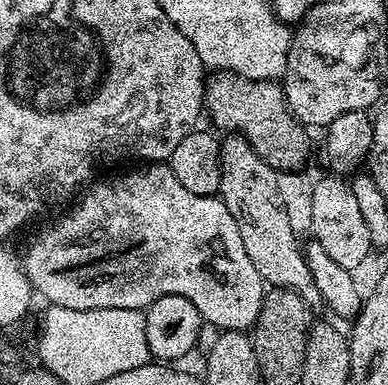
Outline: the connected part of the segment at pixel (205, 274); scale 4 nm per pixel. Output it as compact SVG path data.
M150 162L145 166L134 166L131 172L126 172L123 176L110 176L107 180L95 179L81 193L82 201L71 210L67 216L59 218L55 224L50 224L30 245L26 248L26 257L21 257L22 269L26 271L26 277L31 289L38 292L51 305L56 307L67 307L68 310L108 310L109 308L136 308L145 310L149 308L156 298L167 296L168 294L180 294L180 298L188 298L192 306L201 314L203 321L207 325L215 324L215 329L227 332L246 332L253 329L260 314L261 304L264 295L264 281L260 274L256 274L256 266L252 266L248 259L248 253L244 250L244 242L240 239L240 230L236 230L236 222L232 222L232 214L228 214L228 206L217 195L201 196L192 194L184 190L180 178L172 174L169 163Z

